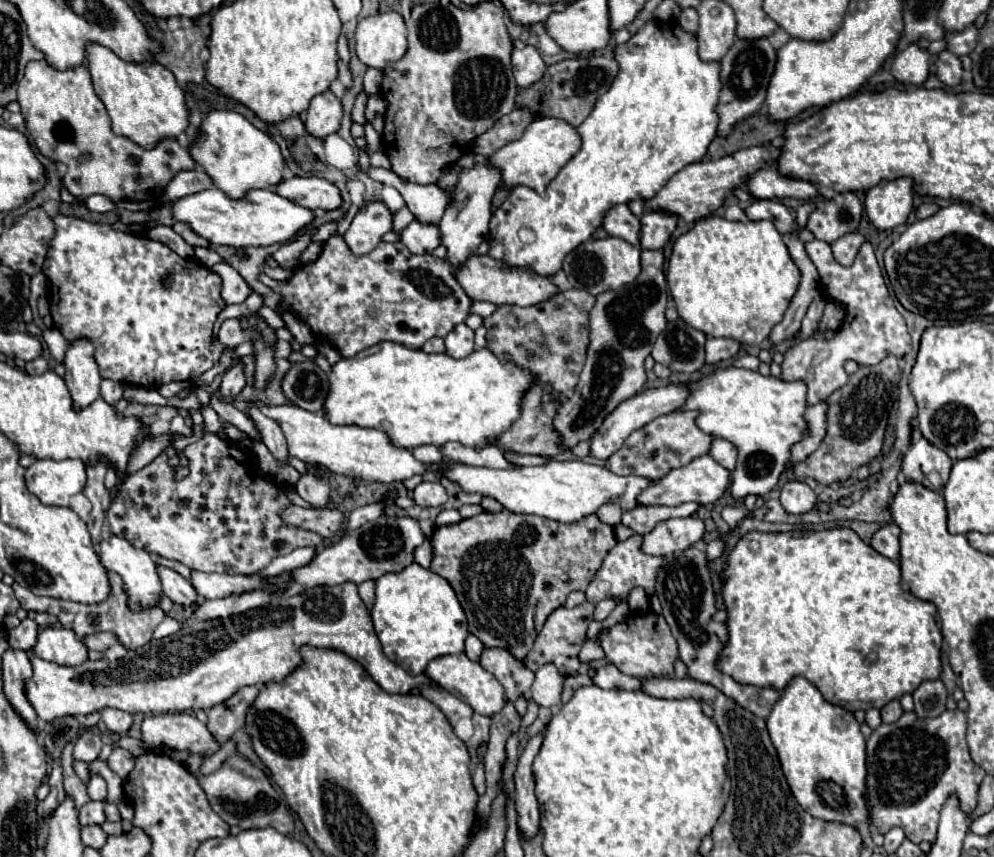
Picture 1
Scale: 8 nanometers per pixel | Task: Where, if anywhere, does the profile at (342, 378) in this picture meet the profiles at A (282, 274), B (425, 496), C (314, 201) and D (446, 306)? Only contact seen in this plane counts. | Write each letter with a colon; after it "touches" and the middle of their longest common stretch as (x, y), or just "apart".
A: apart
B: apart
C: apart
D: touches (380, 342)

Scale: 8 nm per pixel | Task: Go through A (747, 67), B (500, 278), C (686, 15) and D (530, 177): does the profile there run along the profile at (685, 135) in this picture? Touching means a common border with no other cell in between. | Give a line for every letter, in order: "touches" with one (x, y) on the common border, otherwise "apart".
A: touches (718, 98)
B: touches (518, 267)
C: touches (683, 28)
D: touches (556, 174)

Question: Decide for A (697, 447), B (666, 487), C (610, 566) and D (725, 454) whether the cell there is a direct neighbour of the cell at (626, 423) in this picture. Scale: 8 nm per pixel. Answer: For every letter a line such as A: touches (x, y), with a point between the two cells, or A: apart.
A: touches (640, 428)
B: apart
C: apart
D: apart

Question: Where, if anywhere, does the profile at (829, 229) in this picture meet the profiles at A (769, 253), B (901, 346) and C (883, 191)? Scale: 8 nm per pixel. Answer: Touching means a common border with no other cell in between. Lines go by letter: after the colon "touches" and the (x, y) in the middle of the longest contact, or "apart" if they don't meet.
A: apart
B: touches (822, 240)
C: touches (862, 206)

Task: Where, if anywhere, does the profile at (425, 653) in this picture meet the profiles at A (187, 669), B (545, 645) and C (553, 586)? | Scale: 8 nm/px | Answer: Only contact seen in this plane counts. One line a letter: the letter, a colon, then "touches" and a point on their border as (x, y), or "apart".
A: touches (385, 653)
B: apart
C: touches (455, 596)

